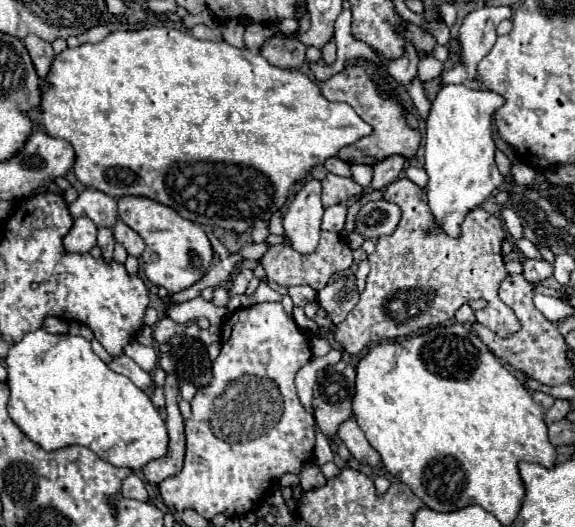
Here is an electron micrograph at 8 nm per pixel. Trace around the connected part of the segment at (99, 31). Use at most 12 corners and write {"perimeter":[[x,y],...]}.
{"perimeter":[[96,25],[78,37],[68,37],[68,47],[98,43],[108,29]]}

